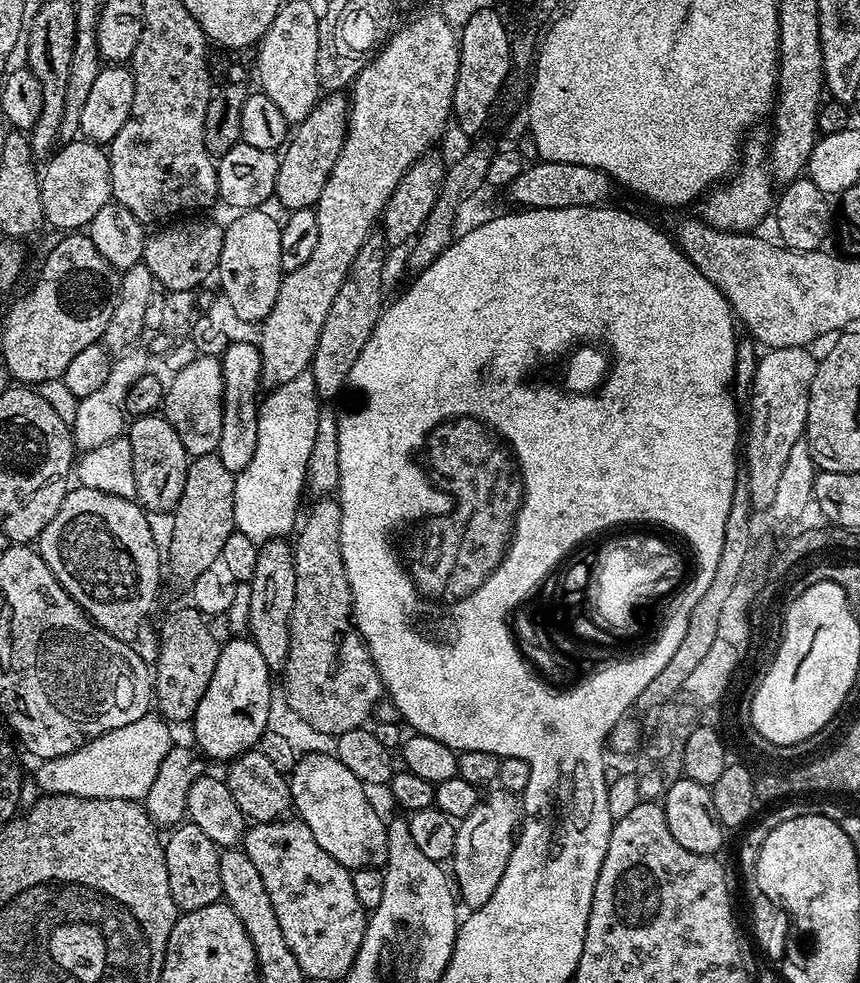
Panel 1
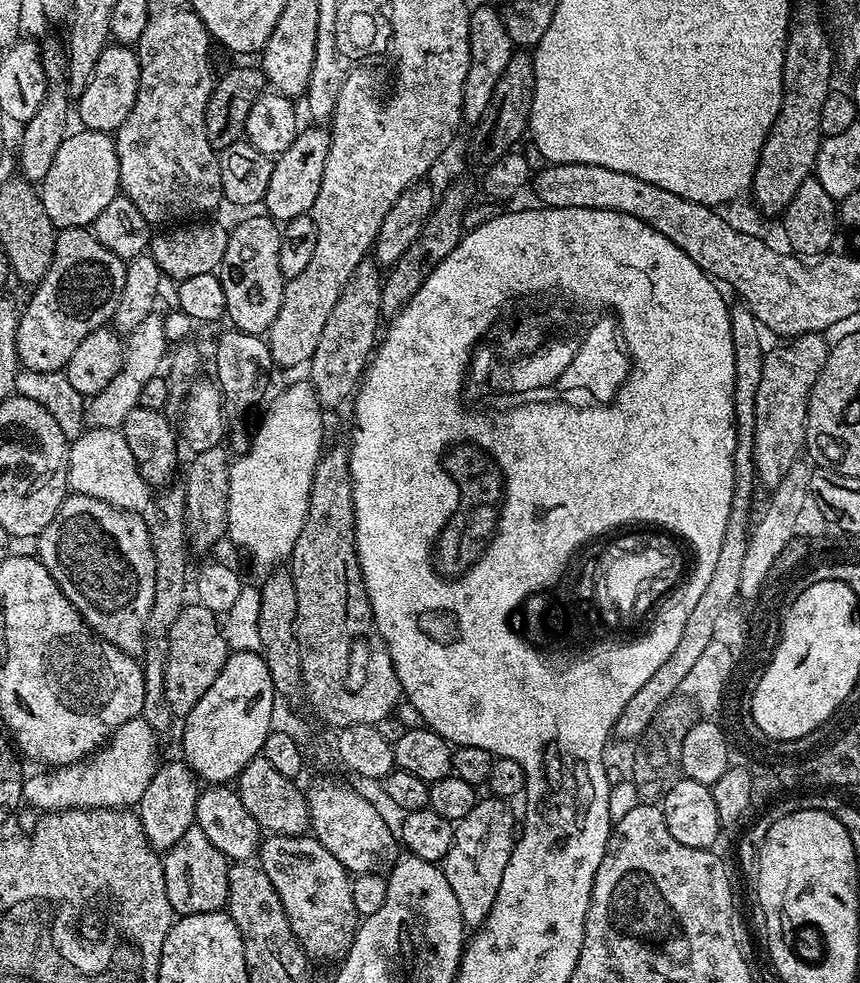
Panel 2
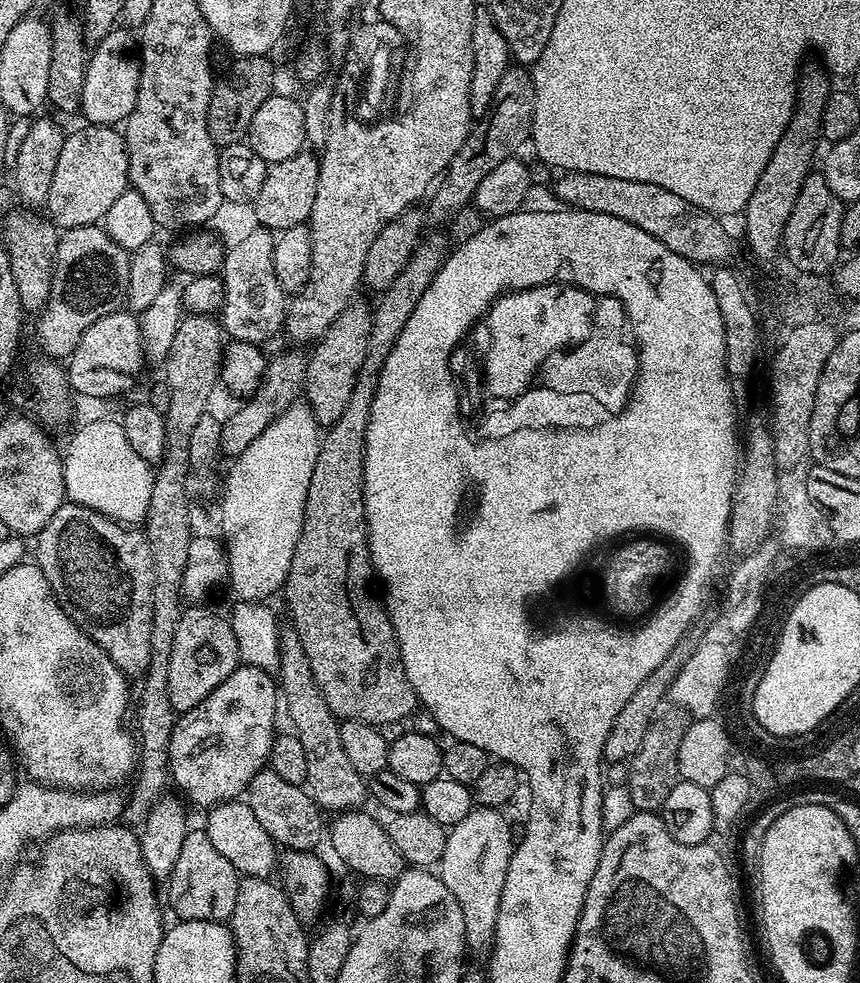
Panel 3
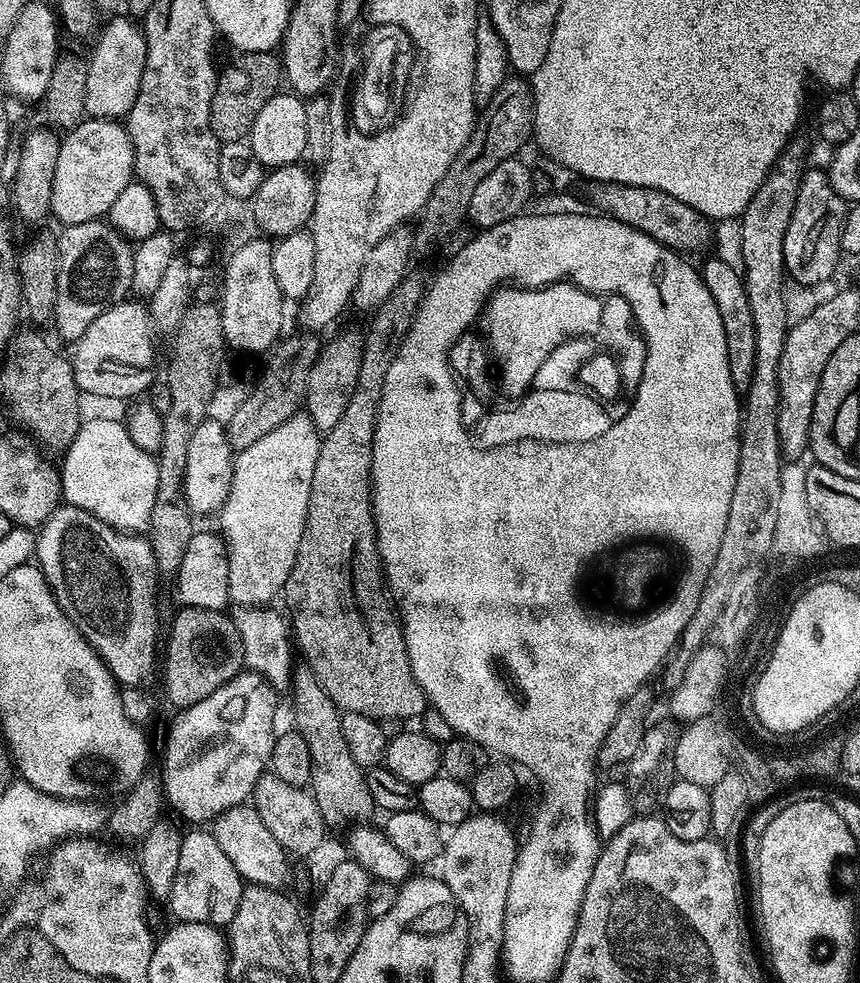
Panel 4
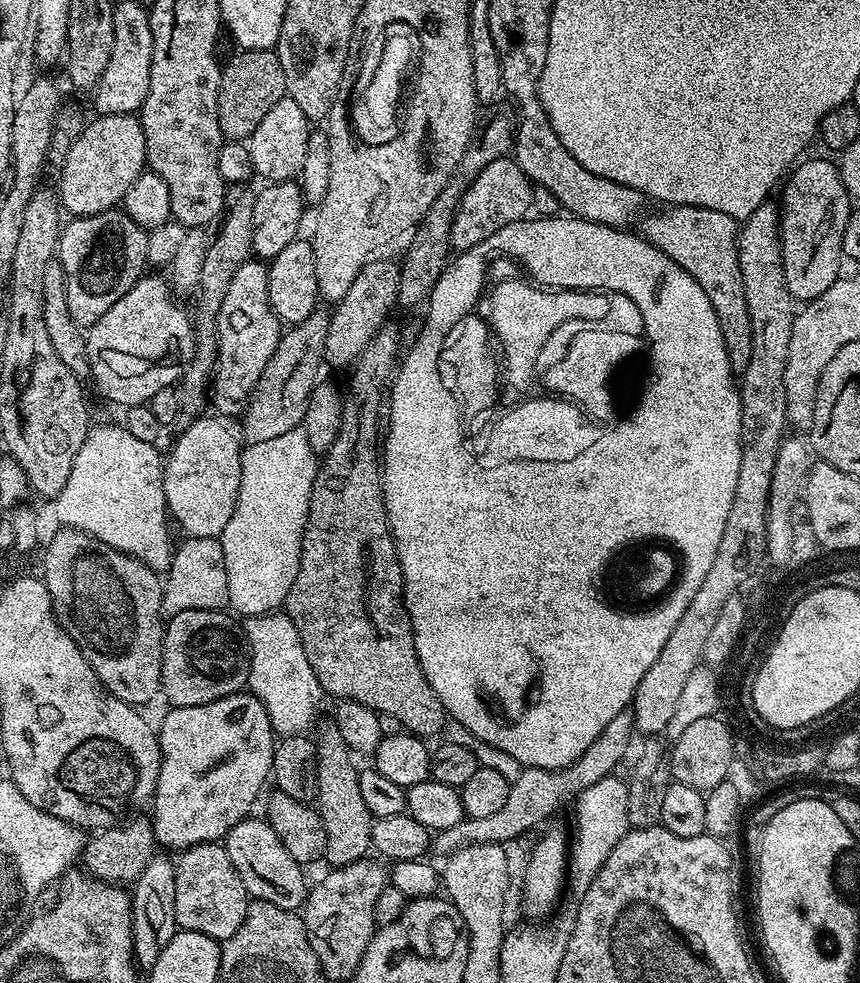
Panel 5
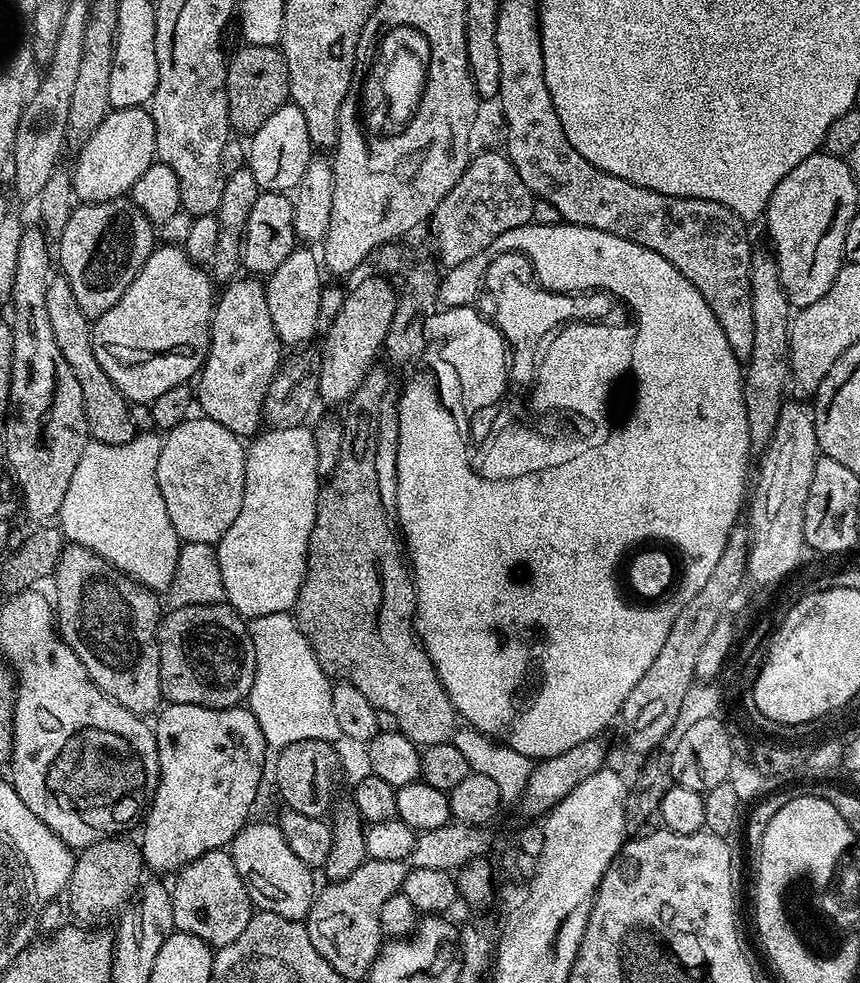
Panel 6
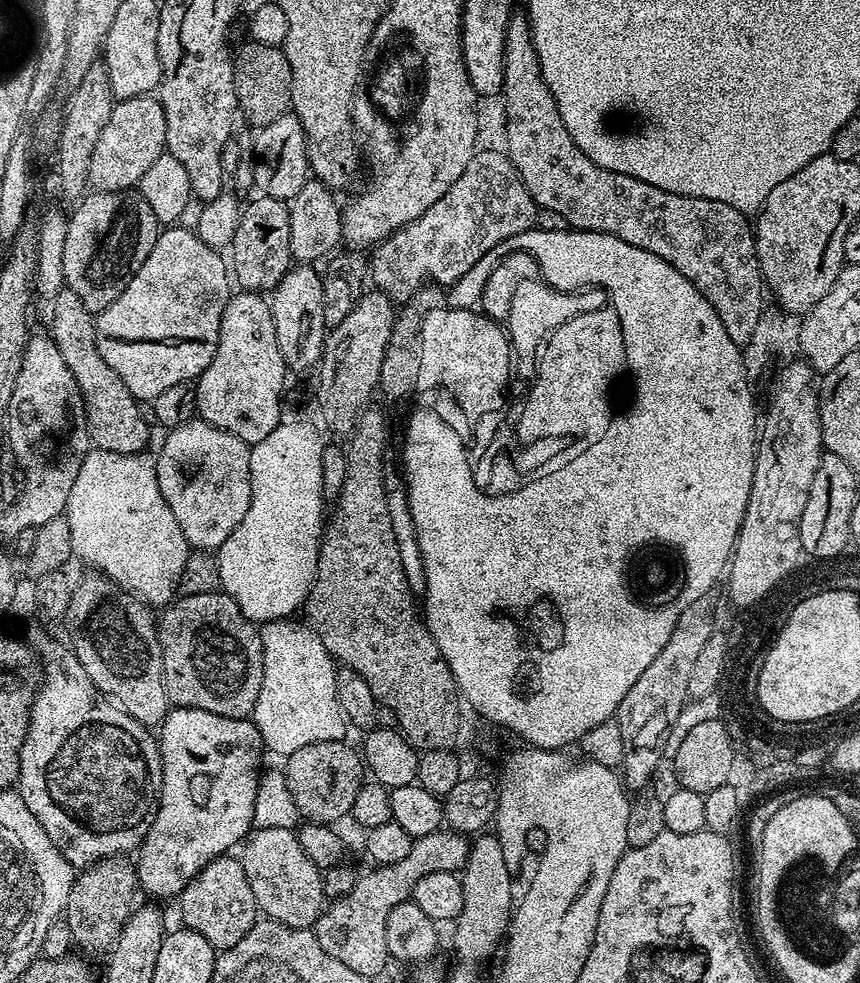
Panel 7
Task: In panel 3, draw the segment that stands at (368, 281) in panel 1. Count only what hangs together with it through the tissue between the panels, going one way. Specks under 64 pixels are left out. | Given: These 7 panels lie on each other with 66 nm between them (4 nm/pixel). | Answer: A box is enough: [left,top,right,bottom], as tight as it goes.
[302,298,372,426]

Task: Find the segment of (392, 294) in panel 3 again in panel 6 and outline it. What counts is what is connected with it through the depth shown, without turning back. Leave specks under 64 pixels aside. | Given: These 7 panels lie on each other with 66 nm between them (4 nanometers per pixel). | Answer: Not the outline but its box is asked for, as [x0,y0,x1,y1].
[294,366,458,748]

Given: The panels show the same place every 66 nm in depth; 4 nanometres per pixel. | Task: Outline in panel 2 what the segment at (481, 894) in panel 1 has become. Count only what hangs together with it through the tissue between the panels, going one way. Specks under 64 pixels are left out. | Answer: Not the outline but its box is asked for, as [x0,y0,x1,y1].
[442,798,514,930]

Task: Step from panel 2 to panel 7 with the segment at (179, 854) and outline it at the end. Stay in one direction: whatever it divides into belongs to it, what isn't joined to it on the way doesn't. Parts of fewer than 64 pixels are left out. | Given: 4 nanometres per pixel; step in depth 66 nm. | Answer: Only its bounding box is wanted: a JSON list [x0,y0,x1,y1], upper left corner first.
[178,854,258,950]

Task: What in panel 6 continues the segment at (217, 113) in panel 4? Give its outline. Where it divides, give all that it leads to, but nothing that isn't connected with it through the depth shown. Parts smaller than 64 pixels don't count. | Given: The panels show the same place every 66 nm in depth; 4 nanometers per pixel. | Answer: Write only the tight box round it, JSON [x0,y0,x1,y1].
[226,44,289,134]

